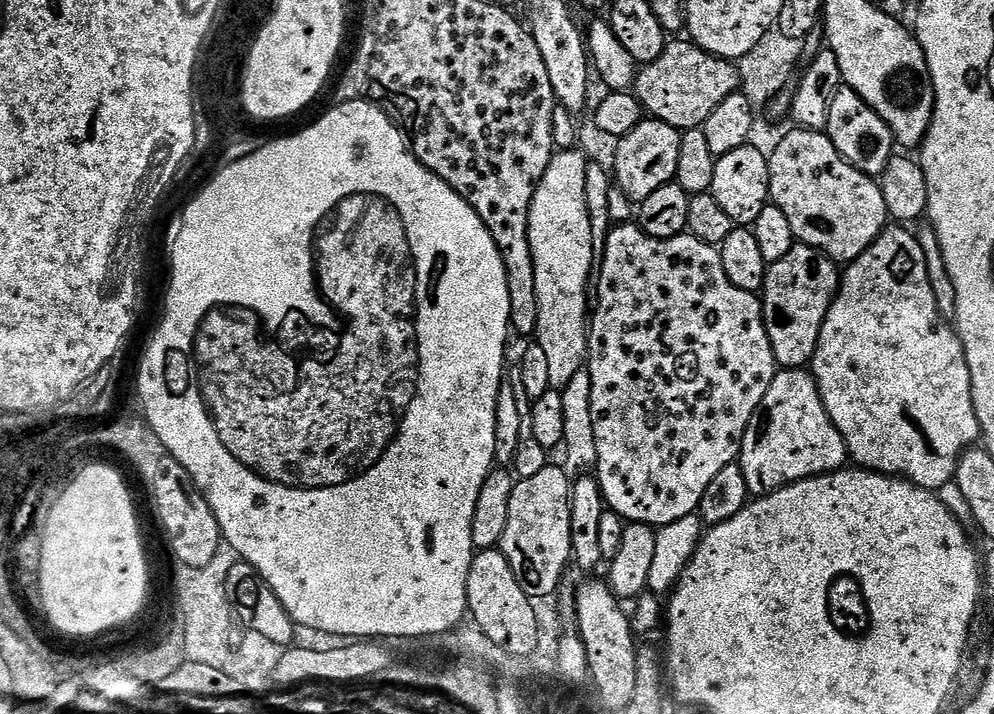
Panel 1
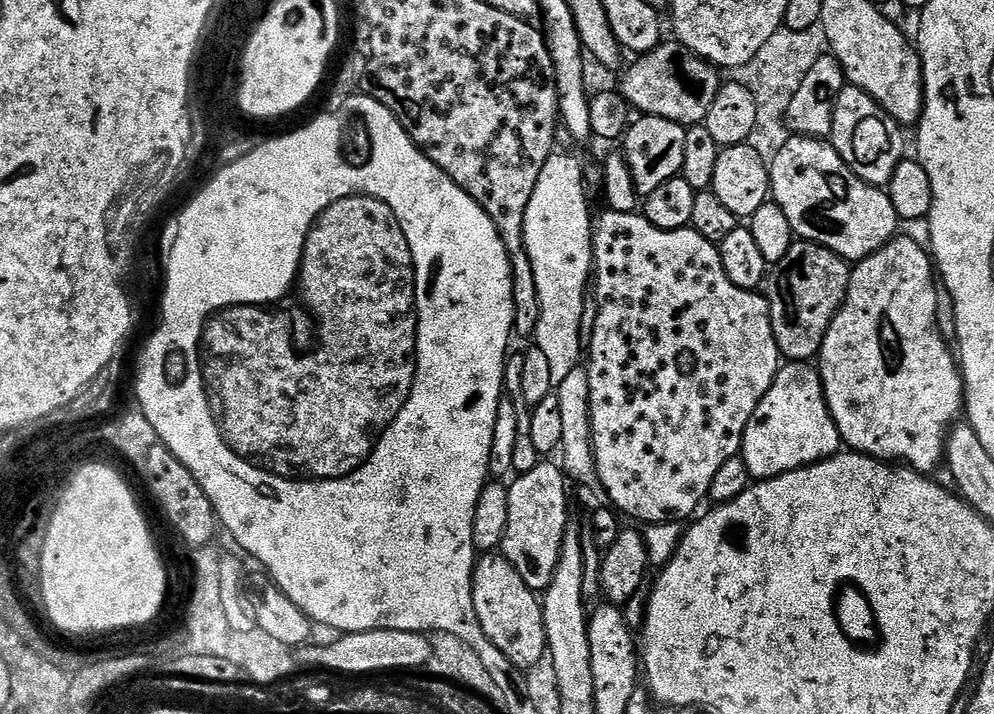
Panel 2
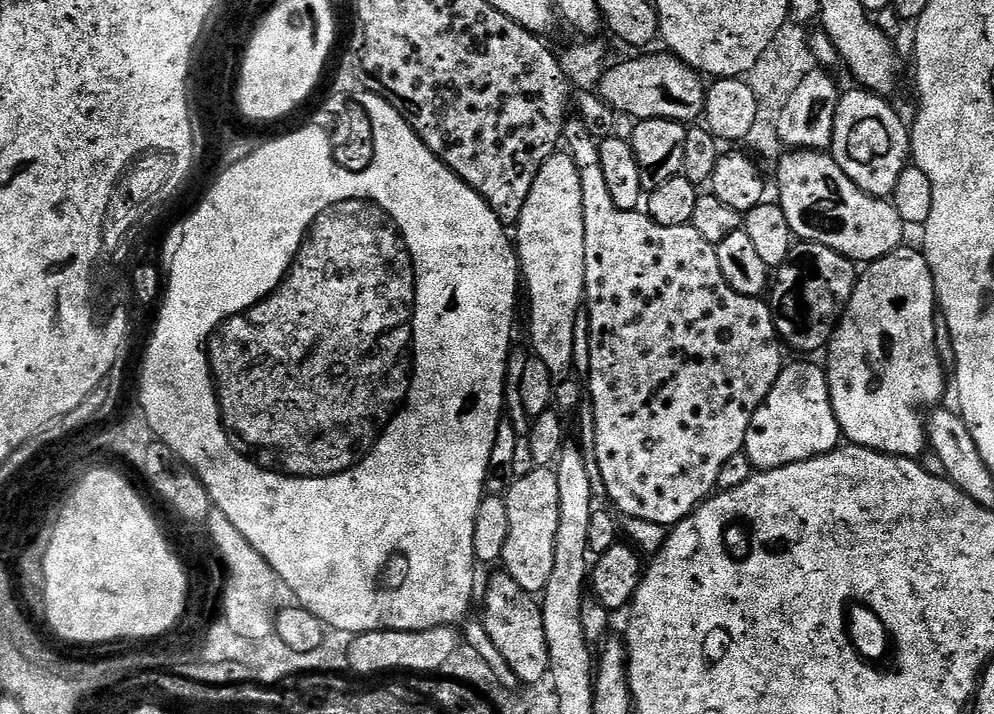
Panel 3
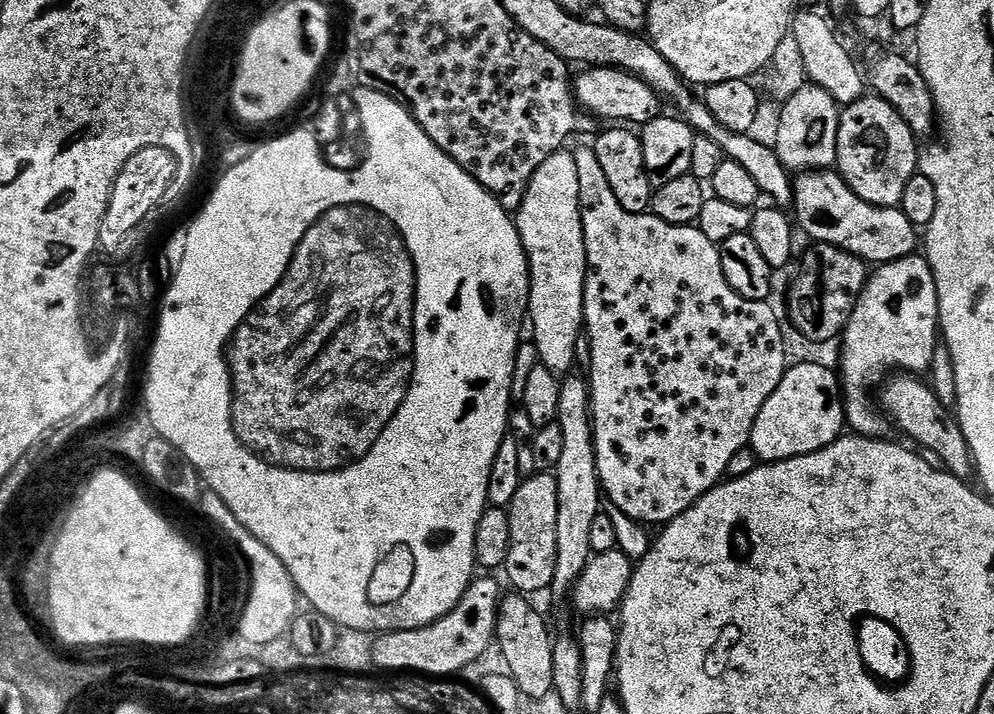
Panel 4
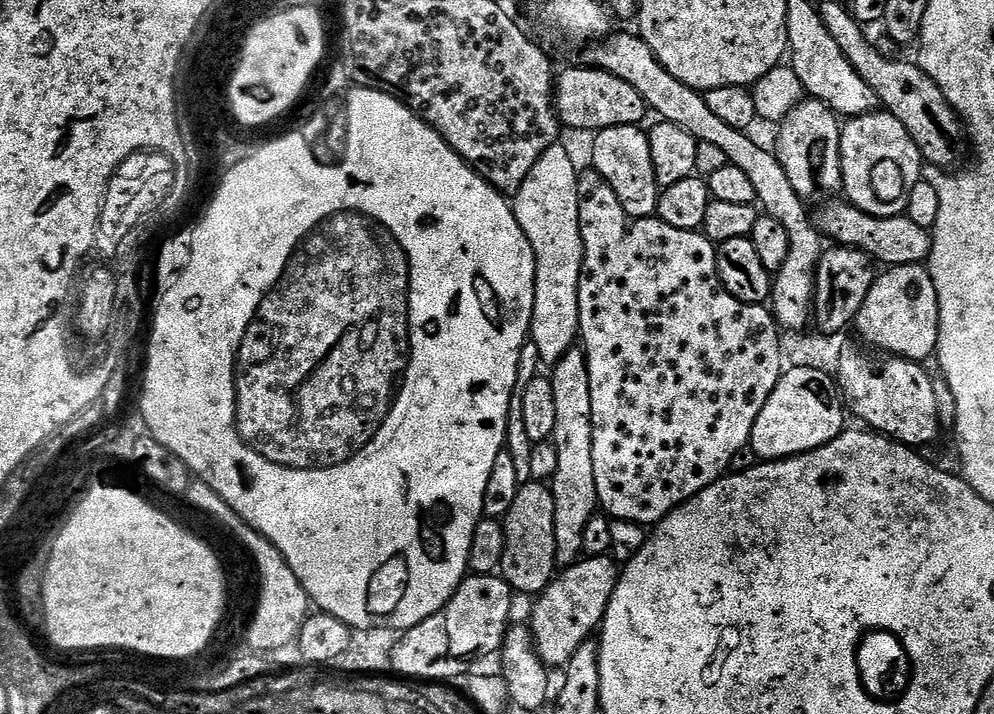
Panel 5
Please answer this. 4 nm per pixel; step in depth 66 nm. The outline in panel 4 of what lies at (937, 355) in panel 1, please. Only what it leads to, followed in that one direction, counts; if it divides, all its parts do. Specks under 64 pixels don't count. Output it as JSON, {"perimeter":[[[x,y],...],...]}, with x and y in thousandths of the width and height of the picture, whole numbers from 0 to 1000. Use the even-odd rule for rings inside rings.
{"perimeter":[[[919,356],[884,371],[874,385],[873,398],[859,429],[859,440],[855,440],[849,458],[843,514],[851,594],[858,606],[882,613],[890,609],[891,588],[886,573],[877,567],[877,542],[888,539],[891,528],[902,518],[933,522],[944,483],[945,457],[940,384],[929,357]]]}

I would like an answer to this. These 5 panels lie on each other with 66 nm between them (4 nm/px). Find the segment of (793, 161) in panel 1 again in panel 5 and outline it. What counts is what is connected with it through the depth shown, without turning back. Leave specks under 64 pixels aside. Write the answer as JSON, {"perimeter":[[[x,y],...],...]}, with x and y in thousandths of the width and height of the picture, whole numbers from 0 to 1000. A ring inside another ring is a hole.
{"perimeter":[[[837,277],[833,287],[830,289],[829,293],[826,294],[825,298],[820,298],[819,303],[819,312],[822,319],[825,321],[826,326],[830,332],[833,331],[837,335],[837,339],[840,339],[842,343],[848,345],[850,347],[866,347],[868,353],[872,353],[874,359],[877,360],[878,364],[884,367],[886,371],[889,373],[900,373],[903,370],[930,370],[933,366],[934,360],[938,357],[938,326],[933,319],[929,319],[928,317],[924,317],[924,311],[920,311],[916,308],[913,301],[908,303],[890,303],[888,305],[876,301],[869,296],[868,291],[862,291],[860,286],[854,283],[852,279],[846,277],[846,280],[839,280],[843,277]]]}

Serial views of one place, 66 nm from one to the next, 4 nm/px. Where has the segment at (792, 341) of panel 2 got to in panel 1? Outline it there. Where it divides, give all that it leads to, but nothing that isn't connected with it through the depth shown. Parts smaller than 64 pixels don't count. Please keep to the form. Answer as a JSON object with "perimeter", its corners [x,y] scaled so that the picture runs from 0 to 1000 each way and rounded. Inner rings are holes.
{"perimeter":[[[804,339],[798,340],[791,361],[783,361],[783,367],[772,371],[767,405],[769,455],[785,515],[809,515],[816,511],[827,451],[845,403],[846,385],[842,366],[836,364],[822,347]]]}

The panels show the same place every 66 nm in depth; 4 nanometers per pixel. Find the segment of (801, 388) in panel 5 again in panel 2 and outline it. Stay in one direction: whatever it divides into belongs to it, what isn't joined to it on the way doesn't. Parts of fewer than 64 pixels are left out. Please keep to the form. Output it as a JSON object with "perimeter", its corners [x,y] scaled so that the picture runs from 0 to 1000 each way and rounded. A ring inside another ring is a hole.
{"perimeter":[[[813,507],[790,508],[782,521],[775,546],[771,546],[767,563],[763,563],[748,604],[746,640],[754,668],[761,675],[774,672],[780,667],[821,650],[824,644],[833,644],[846,632],[846,627],[845,605],[833,573],[824,520]]]}

